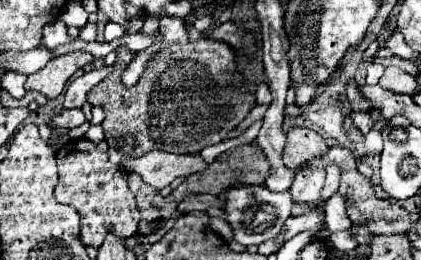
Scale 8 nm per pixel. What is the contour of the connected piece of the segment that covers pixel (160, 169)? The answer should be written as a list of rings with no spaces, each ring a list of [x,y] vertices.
[[[150,151],[138,159],[128,159],[118,165],[122,173],[136,173],[144,183],[164,189],[176,177],[188,177],[192,173],[200,173],[206,169],[206,161],[200,155],[172,155],[164,151]]]

